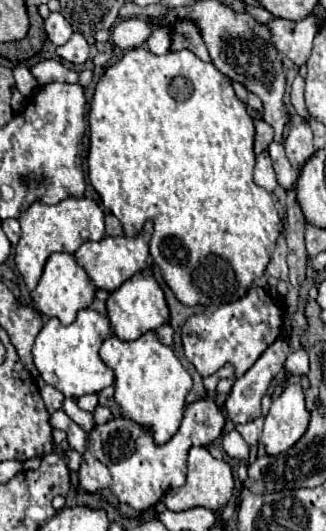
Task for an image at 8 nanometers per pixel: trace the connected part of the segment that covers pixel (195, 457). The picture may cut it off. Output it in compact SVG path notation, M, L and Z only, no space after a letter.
M191 448L189 450L187 484L177 488L177 490L169 490L163 498L163 504L171 512L181 512L181 510L189 510L189 508L195 508L195 506L221 510L233 498L233 490L235 490L235 478L233 478L231 466L225 460L213 458L207 448Z

